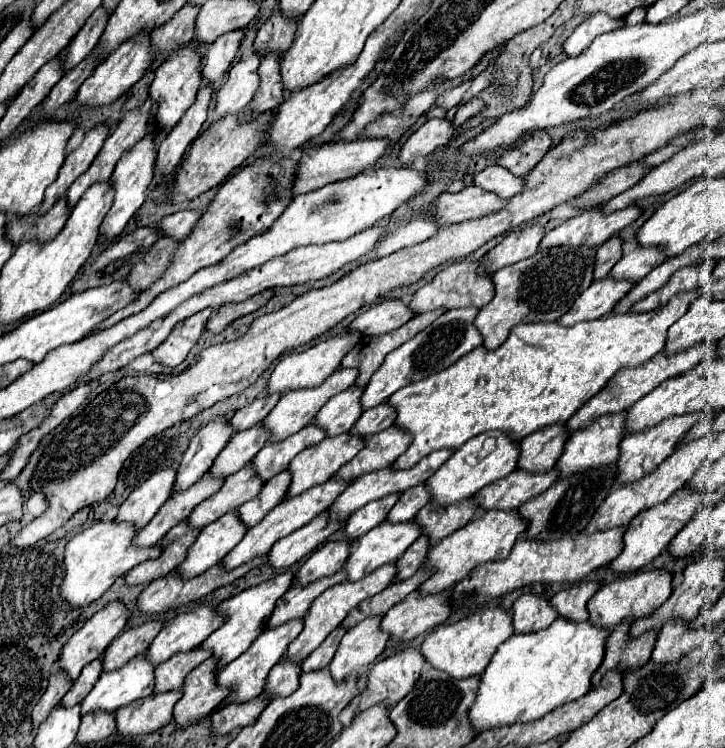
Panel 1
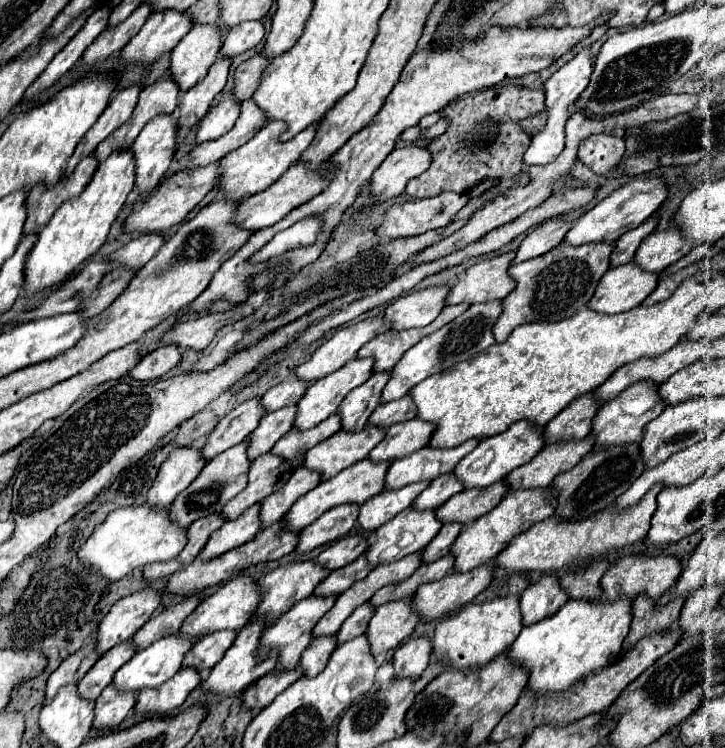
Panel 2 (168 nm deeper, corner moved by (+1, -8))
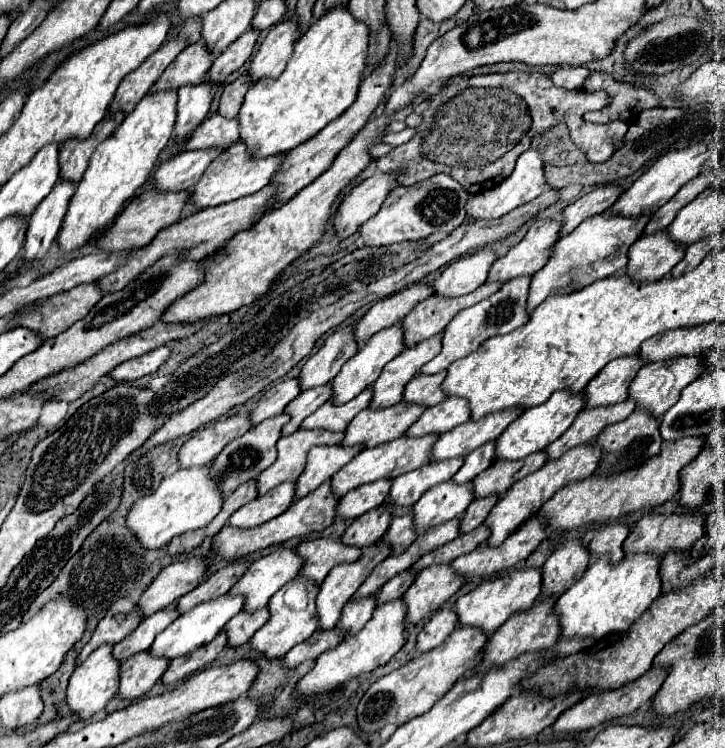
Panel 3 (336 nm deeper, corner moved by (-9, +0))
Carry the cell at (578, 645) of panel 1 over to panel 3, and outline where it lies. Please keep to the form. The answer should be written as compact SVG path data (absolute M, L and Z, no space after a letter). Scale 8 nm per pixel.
M642 552L622 558L620 562L612 564L608 556L598 556L586 568L586 572L576 580L576 584L560 596L556 604L556 612L560 616L562 638L572 636L592 636L602 638L610 632L628 630L632 622L660 596L660 556Z

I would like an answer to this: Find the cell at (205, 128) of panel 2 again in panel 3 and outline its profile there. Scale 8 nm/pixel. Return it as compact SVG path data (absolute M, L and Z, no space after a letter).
M212 114L190 134L182 150L208 150L208 148L226 150L240 140L238 134L240 134L240 126L236 118L226 120L220 114Z

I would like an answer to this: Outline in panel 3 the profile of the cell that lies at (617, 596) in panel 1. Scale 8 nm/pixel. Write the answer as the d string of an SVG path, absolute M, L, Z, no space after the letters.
M644 514L626 538L624 552L658 552L658 556L664 556L672 548L690 550L696 540L704 534L704 520L706 516L696 514Z

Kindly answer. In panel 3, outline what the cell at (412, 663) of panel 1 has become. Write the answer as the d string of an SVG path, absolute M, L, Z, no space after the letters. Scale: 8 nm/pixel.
M440 608L434 616L424 624L418 634L418 652L428 652L444 642L444 638L456 628L456 612L452 608Z

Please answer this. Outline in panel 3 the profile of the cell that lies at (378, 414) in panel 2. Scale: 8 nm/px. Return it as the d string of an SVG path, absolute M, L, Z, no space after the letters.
M446 370L444 372L438 372L438 374L418 374L414 376L406 390L404 390L404 400L412 402L412 404L424 404L424 406L436 406L438 402L446 400L444 396L444 390L440 388L442 380L446 376Z

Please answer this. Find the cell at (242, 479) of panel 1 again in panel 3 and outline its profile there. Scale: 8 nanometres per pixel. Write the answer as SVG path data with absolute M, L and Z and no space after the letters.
M296 430L290 436L278 440L278 458L276 462L258 476L258 494L266 494L282 482L298 480L306 466L306 454L316 444L340 444L344 434L332 430Z

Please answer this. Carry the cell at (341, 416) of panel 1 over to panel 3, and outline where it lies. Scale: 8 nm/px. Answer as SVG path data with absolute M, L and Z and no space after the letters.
M442 332L422 340L412 348L404 348L394 360L390 360L380 378L374 382L372 404L370 408L388 408L402 400L406 384L420 372L420 368L430 362L442 348Z

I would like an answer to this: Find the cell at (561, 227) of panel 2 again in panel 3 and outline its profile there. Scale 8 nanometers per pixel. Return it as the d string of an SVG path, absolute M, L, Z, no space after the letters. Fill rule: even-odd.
M608 184L608 186L600 186L600 188L592 190L590 194L582 196L582 198L578 198L576 202L572 202L570 206L566 206L564 218L562 218L564 228L562 228L560 236L570 234L580 222L592 218L594 214L600 214L600 212L608 210L622 192L624 192L624 190L622 190L620 186ZM610 186L614 186L614 188L610 188Z

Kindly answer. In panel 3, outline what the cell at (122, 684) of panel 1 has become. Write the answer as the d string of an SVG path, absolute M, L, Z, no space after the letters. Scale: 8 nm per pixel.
M224 594L220 598L214 598L214 600L208 600L204 604L198 604L196 608L192 608L190 612L178 616L164 632L160 632L150 648L150 652L154 656L166 656L166 658L178 658L178 656L184 656L188 652L194 652L198 650L200 646L208 644L224 626L226 622L238 614L244 606L244 596L240 594Z

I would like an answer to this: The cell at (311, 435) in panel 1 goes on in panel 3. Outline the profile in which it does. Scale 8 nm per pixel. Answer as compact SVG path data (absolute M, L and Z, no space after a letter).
M368 386L364 392L360 392L354 400L346 402L346 404L332 404L326 402L324 406L320 406L312 416L308 416L302 422L302 428L326 428L326 430L334 430L334 432L344 432L346 426L352 422L352 418L368 408L372 398L372 386Z

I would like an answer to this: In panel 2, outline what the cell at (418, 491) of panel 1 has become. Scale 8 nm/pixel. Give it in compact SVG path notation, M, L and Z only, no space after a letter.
M442 474L436 480L430 482L430 486L414 500L414 510L436 510L442 502L446 502L450 496L462 490L462 484L454 480L454 474Z

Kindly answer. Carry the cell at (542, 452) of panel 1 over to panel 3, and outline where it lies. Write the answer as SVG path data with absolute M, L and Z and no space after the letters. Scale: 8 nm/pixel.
M640 354L622 356L612 362L584 388L586 406L610 406L628 398L628 388L636 378L636 372L644 366Z

